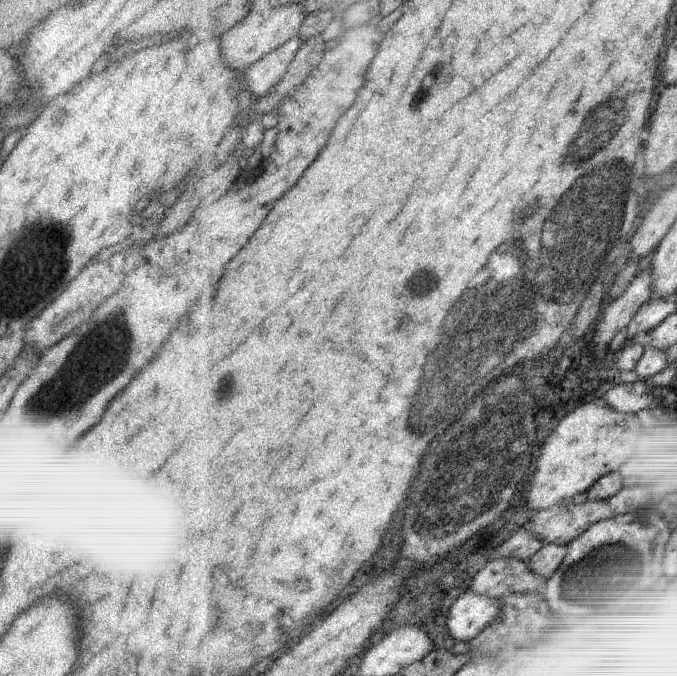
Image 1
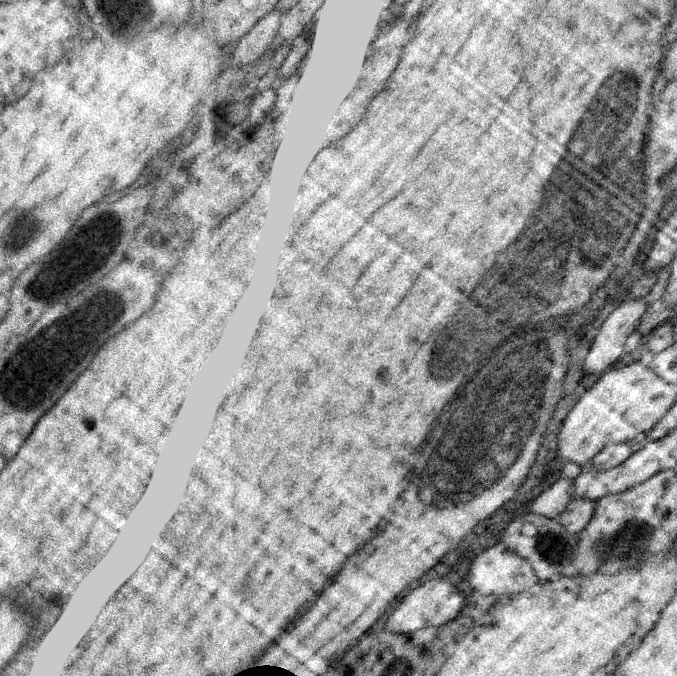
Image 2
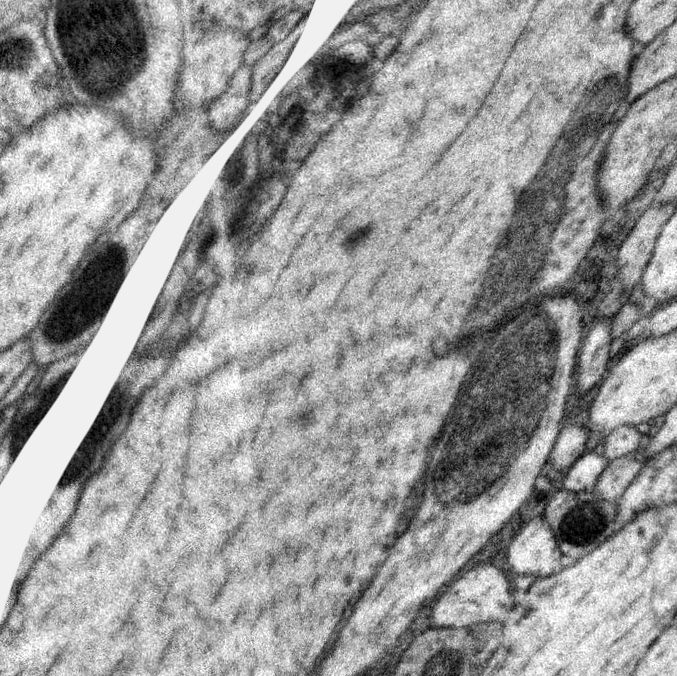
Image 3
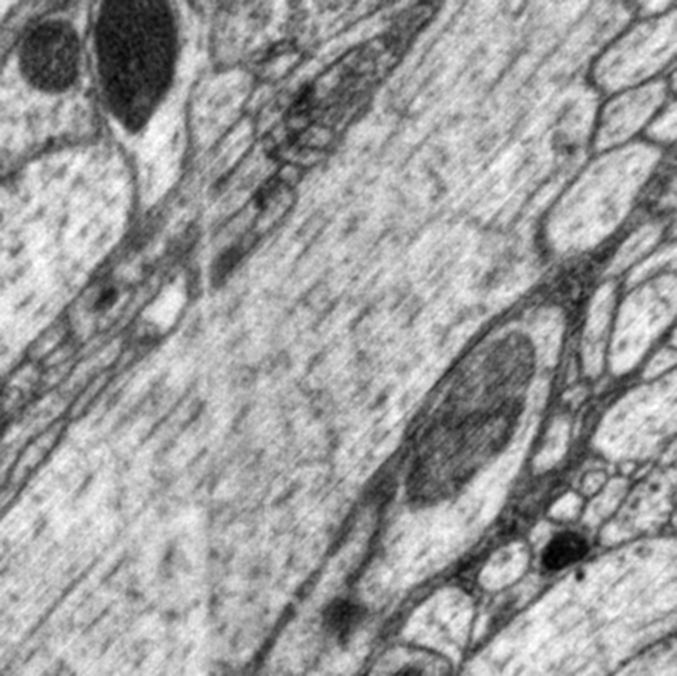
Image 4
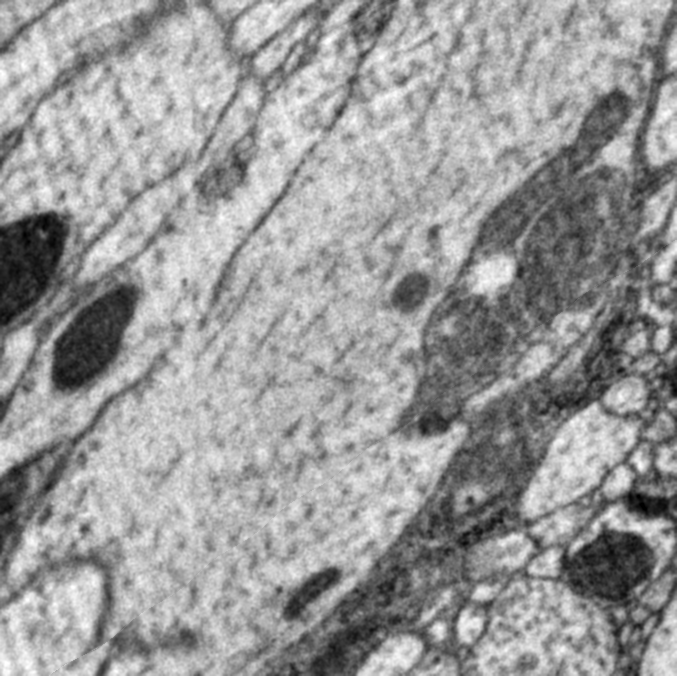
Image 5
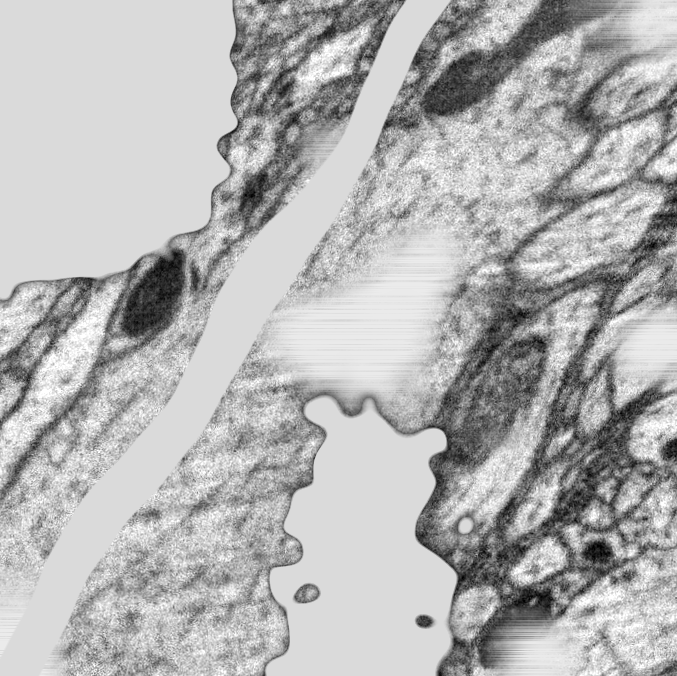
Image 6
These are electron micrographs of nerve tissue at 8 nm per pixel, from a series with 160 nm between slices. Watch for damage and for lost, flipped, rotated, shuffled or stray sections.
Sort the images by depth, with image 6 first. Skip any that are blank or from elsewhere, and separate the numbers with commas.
6, 4, 3, 2, 1, 5

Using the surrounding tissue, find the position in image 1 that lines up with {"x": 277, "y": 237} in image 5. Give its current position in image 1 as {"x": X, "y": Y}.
{"x": 292, "y": 228}

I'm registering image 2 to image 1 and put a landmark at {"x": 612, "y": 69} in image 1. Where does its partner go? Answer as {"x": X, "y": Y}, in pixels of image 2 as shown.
{"x": 632, "y": 38}

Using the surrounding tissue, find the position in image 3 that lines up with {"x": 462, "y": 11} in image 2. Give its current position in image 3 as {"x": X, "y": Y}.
{"x": 441, "y": 23}

